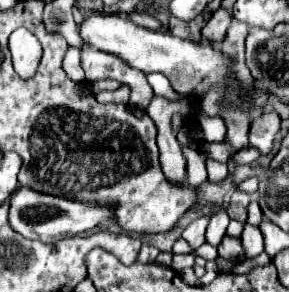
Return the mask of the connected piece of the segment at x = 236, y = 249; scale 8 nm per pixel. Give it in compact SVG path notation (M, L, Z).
M224 237L222 243L218 245L218 253L220 257L228 259L228 261L234 261L234 263L240 263L244 261L244 249L242 249L242 243L240 239L232 239L232 237Z

